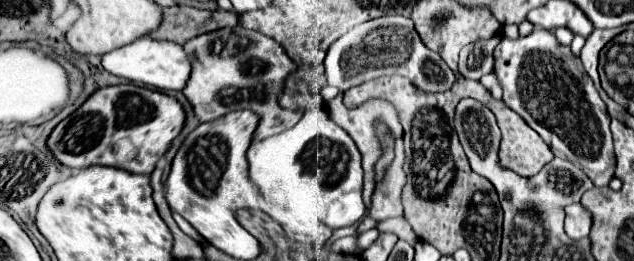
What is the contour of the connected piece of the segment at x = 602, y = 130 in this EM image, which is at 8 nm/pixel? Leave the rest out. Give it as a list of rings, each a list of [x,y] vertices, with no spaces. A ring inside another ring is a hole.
[[[535,28],[529,36],[517,40],[503,38],[495,48],[495,74],[499,76],[499,82],[503,86],[503,102],[511,110],[521,114],[523,120],[527,120],[527,124],[547,142],[547,146],[555,150],[555,156],[567,158],[575,166],[581,166],[581,170],[591,178],[595,186],[609,186],[615,176],[617,158],[613,152],[607,106],[593,86],[593,80],[589,80],[587,72],[583,70],[581,60],[573,56],[569,46],[559,44],[555,34],[545,28]]]

